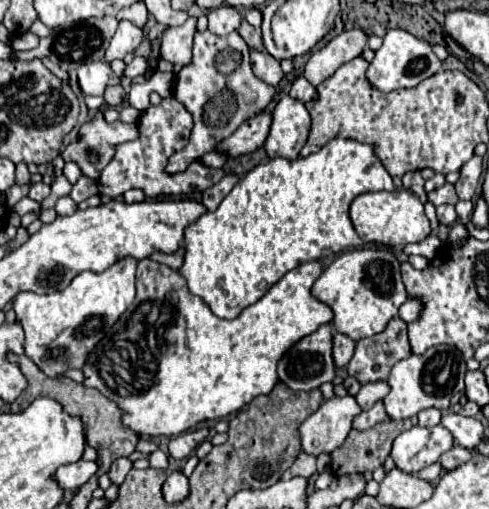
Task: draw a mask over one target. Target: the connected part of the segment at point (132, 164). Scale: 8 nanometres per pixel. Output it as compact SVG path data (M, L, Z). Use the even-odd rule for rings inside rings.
M165 98L157 106L149 106L137 120L139 136L137 140L119 144L115 148L113 160L103 168L97 188L101 194L109 198L117 198L131 188L141 188L147 198L157 198L159 194L173 194L173 196L199 196L209 186L217 184L225 172L223 168L209 168L201 164L201 160L193 160L185 172L169 174L165 172L165 164L173 152L179 152L189 142L189 132L193 130L193 116L177 98Z

